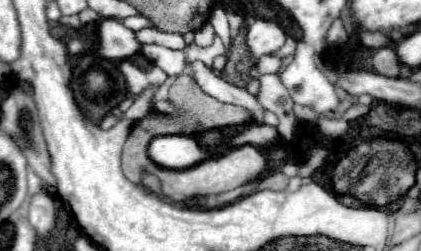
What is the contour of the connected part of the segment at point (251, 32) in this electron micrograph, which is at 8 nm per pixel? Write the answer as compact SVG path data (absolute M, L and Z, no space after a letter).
M254 20L246 34L246 44L248 44L250 58L254 60L254 64L262 56L276 54L284 46L284 40L286 40L284 30L278 24L268 22L268 20Z

